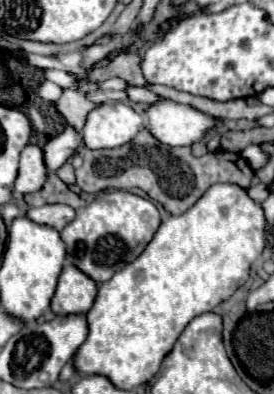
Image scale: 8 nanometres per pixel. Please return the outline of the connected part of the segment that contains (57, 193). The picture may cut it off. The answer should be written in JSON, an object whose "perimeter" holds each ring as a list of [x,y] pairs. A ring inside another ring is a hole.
{"perimeter":[[[55,173],[49,175],[47,183],[33,195],[25,195],[25,201],[31,205],[31,207],[37,207],[37,205],[45,205],[45,203],[67,203],[71,205],[73,209],[79,209],[79,207],[85,207],[85,201],[75,195],[63,181],[59,181],[59,177]]]}

